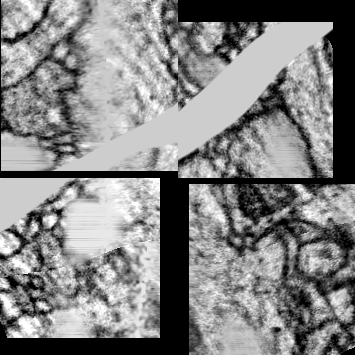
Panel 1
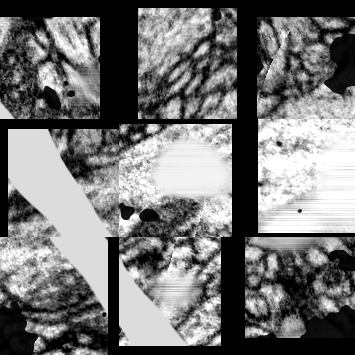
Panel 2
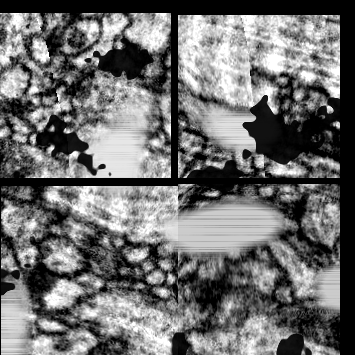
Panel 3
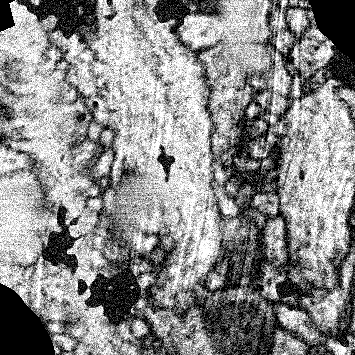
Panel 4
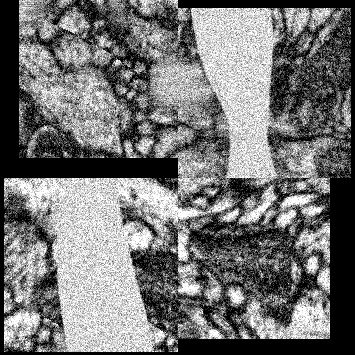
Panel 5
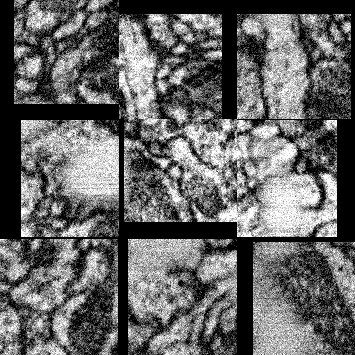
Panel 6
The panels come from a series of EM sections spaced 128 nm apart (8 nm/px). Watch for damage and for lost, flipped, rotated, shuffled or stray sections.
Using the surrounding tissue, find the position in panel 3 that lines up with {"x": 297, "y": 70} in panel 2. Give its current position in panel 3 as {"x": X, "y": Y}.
{"x": 288, "y": 102}

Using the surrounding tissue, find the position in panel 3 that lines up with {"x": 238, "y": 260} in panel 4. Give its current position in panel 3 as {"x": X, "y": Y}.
{"x": 70, "y": 216}

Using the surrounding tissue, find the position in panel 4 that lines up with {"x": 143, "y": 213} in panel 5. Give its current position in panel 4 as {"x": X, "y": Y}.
{"x": 153, "y": 37}

